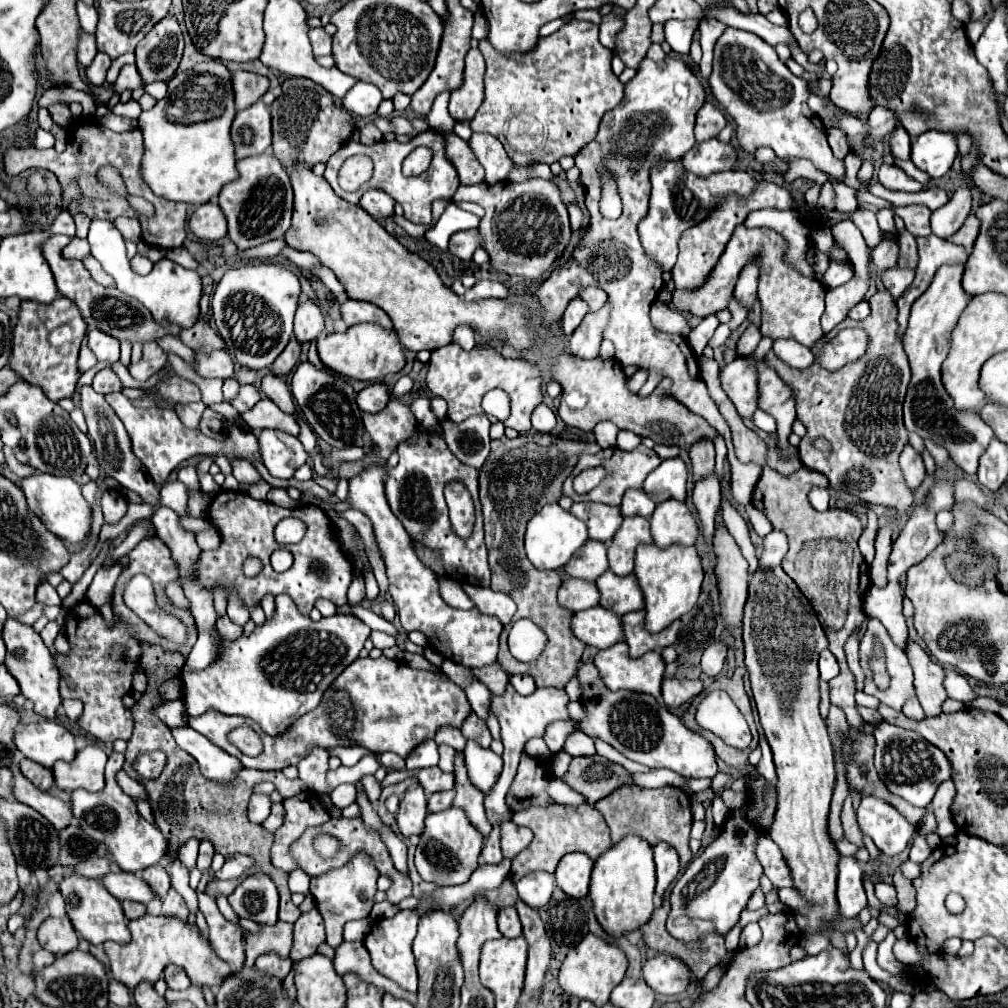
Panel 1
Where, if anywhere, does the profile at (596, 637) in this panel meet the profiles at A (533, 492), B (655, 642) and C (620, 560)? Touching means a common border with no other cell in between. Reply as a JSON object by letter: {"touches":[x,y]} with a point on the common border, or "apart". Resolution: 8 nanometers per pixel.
{"A":{"touches":[574,633]},"B":{"touches":[623,628]},"C":"apart"}

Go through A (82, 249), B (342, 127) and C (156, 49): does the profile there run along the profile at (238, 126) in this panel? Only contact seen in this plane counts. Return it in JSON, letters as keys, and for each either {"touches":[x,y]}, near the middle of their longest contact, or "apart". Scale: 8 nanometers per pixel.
{"A":"apart","B":{"touches":[271,128]},"C":"apart"}

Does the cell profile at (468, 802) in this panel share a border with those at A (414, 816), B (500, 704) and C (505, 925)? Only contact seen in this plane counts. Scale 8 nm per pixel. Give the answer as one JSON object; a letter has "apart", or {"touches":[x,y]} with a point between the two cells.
{"A":"apart","B":{"touches":[483,803]},"C":"apart"}

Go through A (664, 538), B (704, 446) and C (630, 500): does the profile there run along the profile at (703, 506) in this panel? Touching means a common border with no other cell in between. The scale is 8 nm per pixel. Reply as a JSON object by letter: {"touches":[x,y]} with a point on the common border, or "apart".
{"A":{"touches":[698,522]},"B":{"touches":[704,476]},"C":"apart"}

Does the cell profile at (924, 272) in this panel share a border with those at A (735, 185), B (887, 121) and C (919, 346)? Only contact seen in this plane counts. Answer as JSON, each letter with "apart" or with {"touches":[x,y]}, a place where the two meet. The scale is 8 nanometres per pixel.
{"A":"apart","B":"apart","C":{"touches":[924,291]}}

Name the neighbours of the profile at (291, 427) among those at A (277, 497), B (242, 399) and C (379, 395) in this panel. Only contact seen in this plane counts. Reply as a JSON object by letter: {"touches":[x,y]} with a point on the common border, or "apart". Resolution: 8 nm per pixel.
{"A":"apart","B":{"touches":[252,406]},"C":"apart"}

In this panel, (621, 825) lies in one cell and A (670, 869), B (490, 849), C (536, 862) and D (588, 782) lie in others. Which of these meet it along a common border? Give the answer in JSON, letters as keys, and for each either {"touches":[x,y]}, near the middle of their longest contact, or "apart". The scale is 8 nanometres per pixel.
{"A":{"touches":[673,848]},"B":"apart","C":{"touches":[605,822]},"D":{"touches":[612,792]}}

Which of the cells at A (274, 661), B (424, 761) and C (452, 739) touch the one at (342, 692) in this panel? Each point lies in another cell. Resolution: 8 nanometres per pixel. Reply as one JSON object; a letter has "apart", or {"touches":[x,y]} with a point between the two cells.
{"A":{"touches":[311,709]},"B":{"touches":[418,745]},"C":{"touches":[444,726]}}

